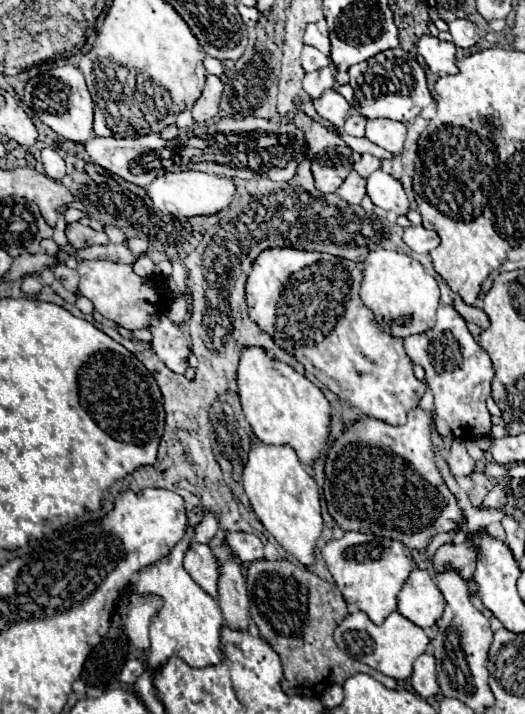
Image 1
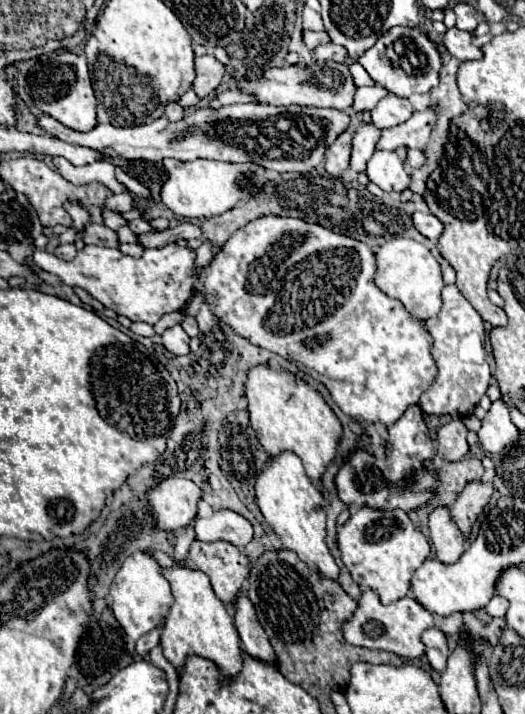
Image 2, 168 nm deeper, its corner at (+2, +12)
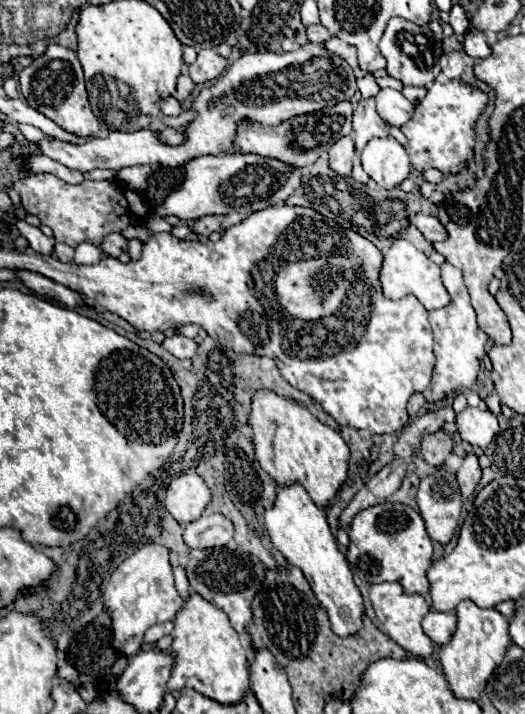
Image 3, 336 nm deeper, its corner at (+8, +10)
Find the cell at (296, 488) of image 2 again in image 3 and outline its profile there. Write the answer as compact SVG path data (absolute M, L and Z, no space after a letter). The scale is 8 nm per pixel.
M292 482L278 488L272 508L264 510L264 524L274 548L278 548L290 564L298 566L304 572L316 598L328 610L332 630L338 636L354 634L362 622L362 596L352 580L350 566L344 554L338 550L336 540L328 528L324 508L316 506L310 500L300 482Z

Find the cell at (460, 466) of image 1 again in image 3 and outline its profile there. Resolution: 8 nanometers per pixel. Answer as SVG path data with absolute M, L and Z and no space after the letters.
M440 428L438 432L426 434L422 438L422 458L428 464L440 468L446 462L446 458L450 456L450 452L452 452L452 438L446 430Z

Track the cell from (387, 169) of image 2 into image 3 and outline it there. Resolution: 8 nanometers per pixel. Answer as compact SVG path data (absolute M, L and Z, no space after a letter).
M374 138L362 150L362 168L380 188L396 188L410 174L410 158L394 138Z

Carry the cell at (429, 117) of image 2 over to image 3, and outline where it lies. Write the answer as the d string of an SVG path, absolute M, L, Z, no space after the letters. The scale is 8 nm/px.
M448 80L444 84L434 82L426 96L416 104L416 110L400 130L410 140L412 166L416 170L438 168L440 172L456 172L464 166L466 158L472 156L474 144L474 124L484 110L488 98L484 92L464 84Z

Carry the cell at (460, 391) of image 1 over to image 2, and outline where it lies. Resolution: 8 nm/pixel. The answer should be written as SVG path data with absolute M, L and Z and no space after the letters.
M448 284L442 290L442 310L436 318L426 320L426 328L434 338L432 356L438 366L438 376L434 384L420 396L418 406L424 414L472 414L474 406L486 394L490 384L492 372L488 364L488 350L486 350L486 332L484 320L480 314L470 306L470 302L462 296L456 284Z

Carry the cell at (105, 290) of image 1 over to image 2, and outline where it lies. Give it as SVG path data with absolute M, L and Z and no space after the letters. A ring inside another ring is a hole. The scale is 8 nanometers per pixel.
M260 216L260 218L256 218L254 222L248 222L244 228L236 230L236 232L230 236L230 240L220 248L220 252L210 260L210 264L208 264L208 266L202 266L202 268L196 268L196 252L194 252L192 248L174 244L174 242L172 242L172 244L166 244L166 246L162 246L162 248L144 248L144 254L142 254L140 258L130 258L130 256L122 254L118 248L84 246L84 248L76 254L74 260L66 262L66 260L60 260L60 258L56 258L54 254L50 254L50 252L46 252L46 250L34 250L34 252L32 252L32 262L34 262L38 268L42 268L42 270L54 274L54 276L56 276L58 280L62 280L66 286L72 286L72 288L76 288L76 286L78 286L78 288L84 288L92 298L96 298L98 302L102 302L106 308L114 310L116 314L126 316L126 318L130 318L132 322L148 322L150 326L154 326L164 314L184 310L184 306L188 304L188 300L200 292L202 298L206 300L206 304L210 306L212 314L214 314L218 320L222 320L224 324L228 324L238 336L250 340L254 346L266 348L266 350L270 350L270 352L274 352L274 354L278 354L278 356L282 356L282 358L288 358L290 362L294 362L294 364L298 366L298 370L302 370L304 374L308 374L308 376L312 376L314 380L322 382L322 384L328 388L328 392L330 392L334 404L338 404L338 408L340 408L344 414L348 414L350 418L354 418L354 420L358 420L358 422L366 422L366 424L376 424L376 422L380 422L380 424L384 424L384 426L392 426L392 424L406 412L408 406L418 404L420 394L422 394L426 388L430 388L430 384L434 382L434 378L436 378L436 374L438 374L438 368L436 368L434 358L432 358L432 354L430 354L430 348L432 348L432 336L430 336L430 332L424 328L424 322L418 320L418 318L414 318L414 316L404 308L402 302L398 302L398 300L386 296L386 294L374 284L374 274L376 274L376 270L378 270L374 252L372 252L364 242L360 242L360 240L356 240L356 238L350 238L350 236L346 236L346 234L336 234L336 232L332 232L332 230L320 226L320 224L310 224L310 222L302 220L302 218L288 218L288 216ZM306 268L308 268L308 302L306 302L306 282L304 282L304 276L306 276L304 272L306 272Z

